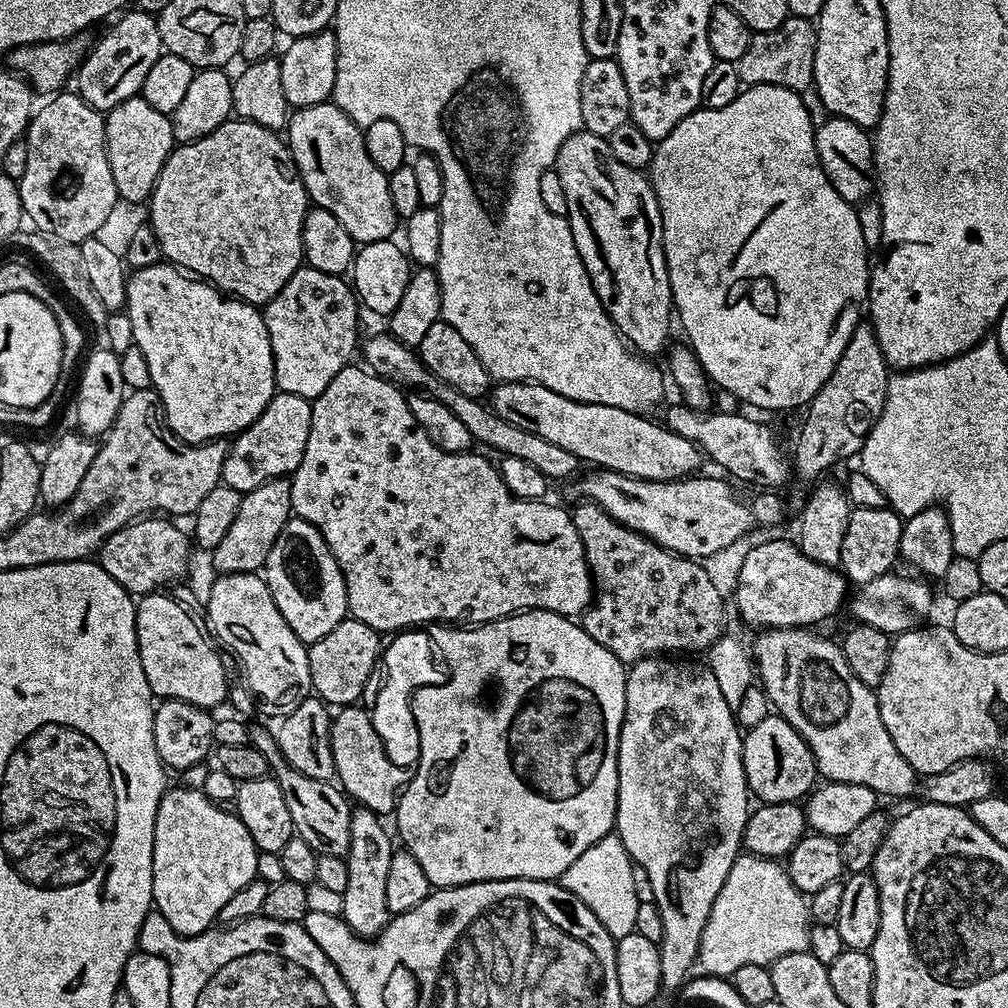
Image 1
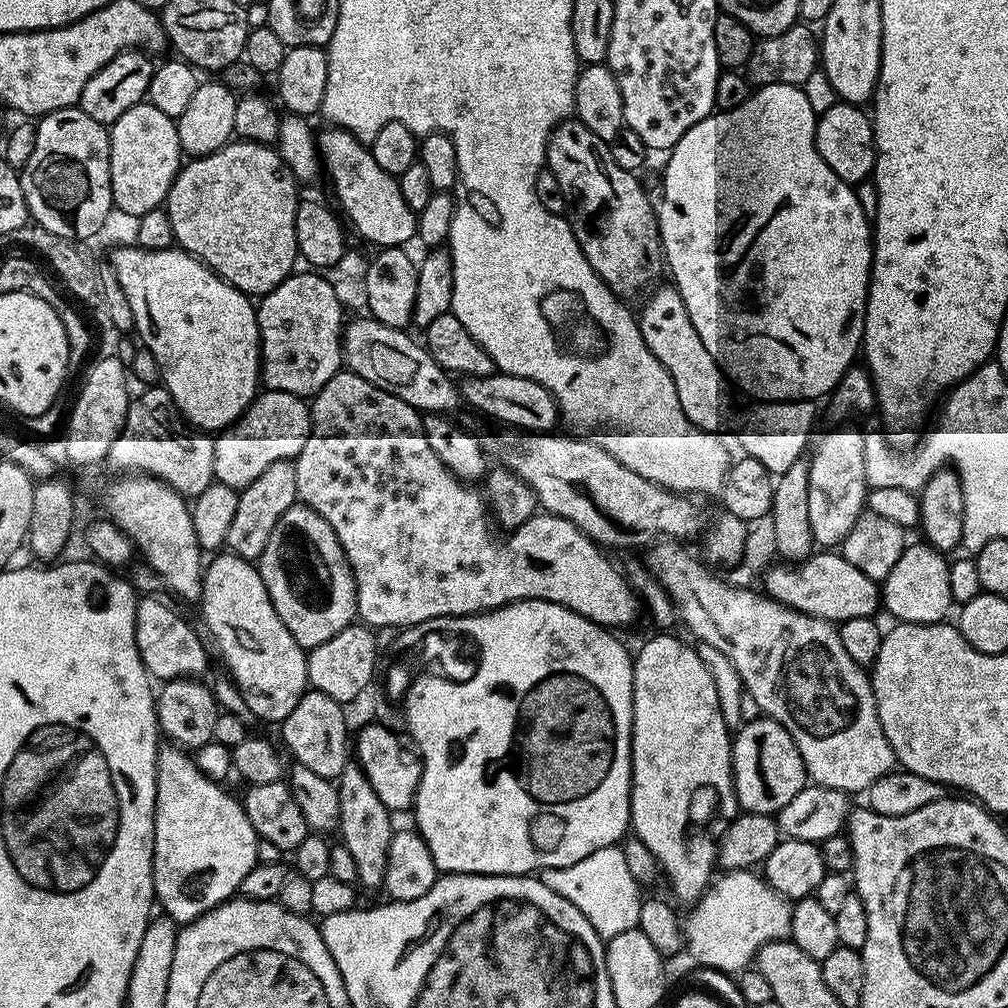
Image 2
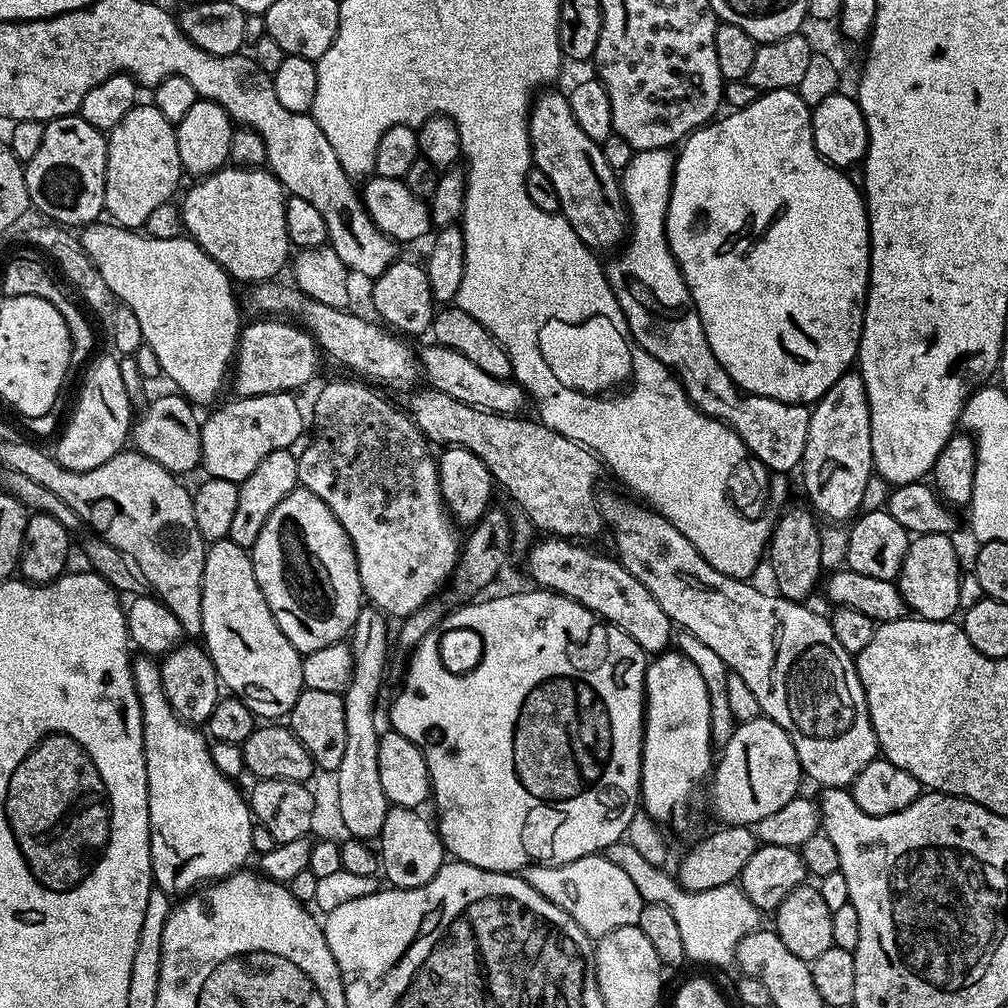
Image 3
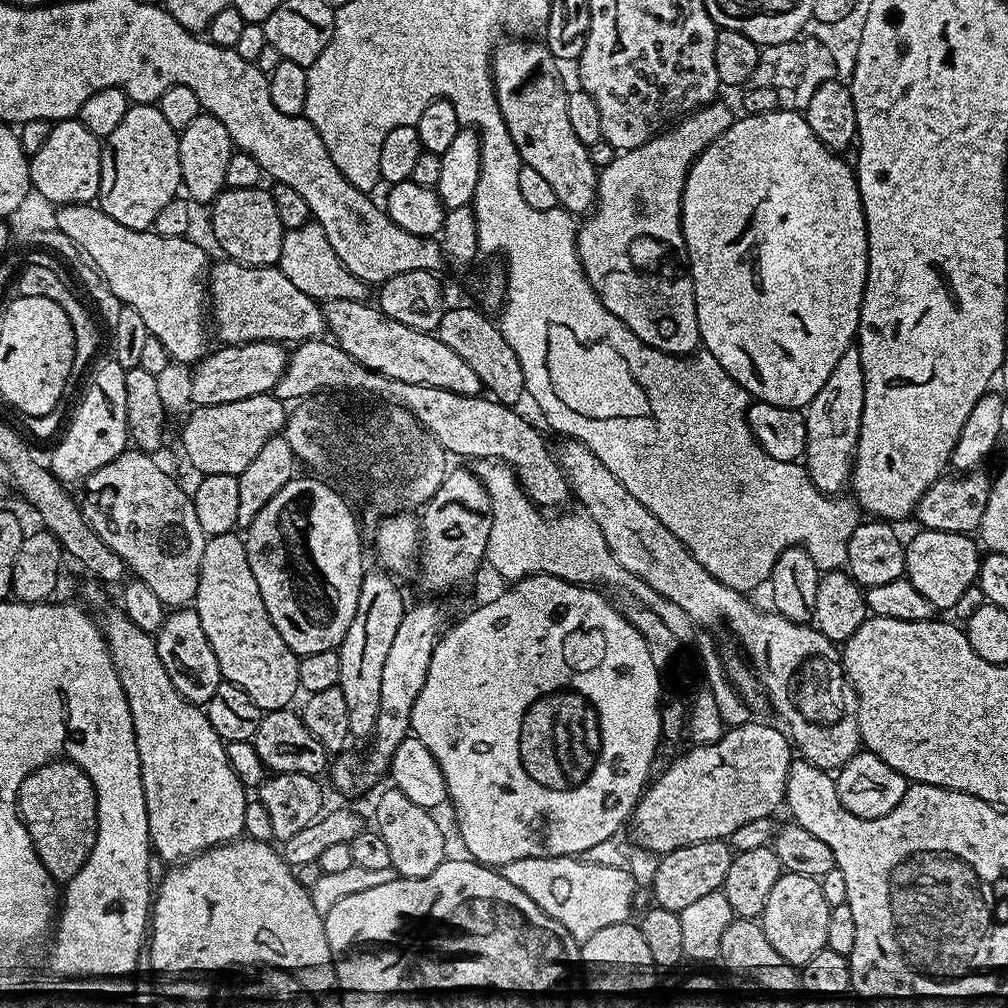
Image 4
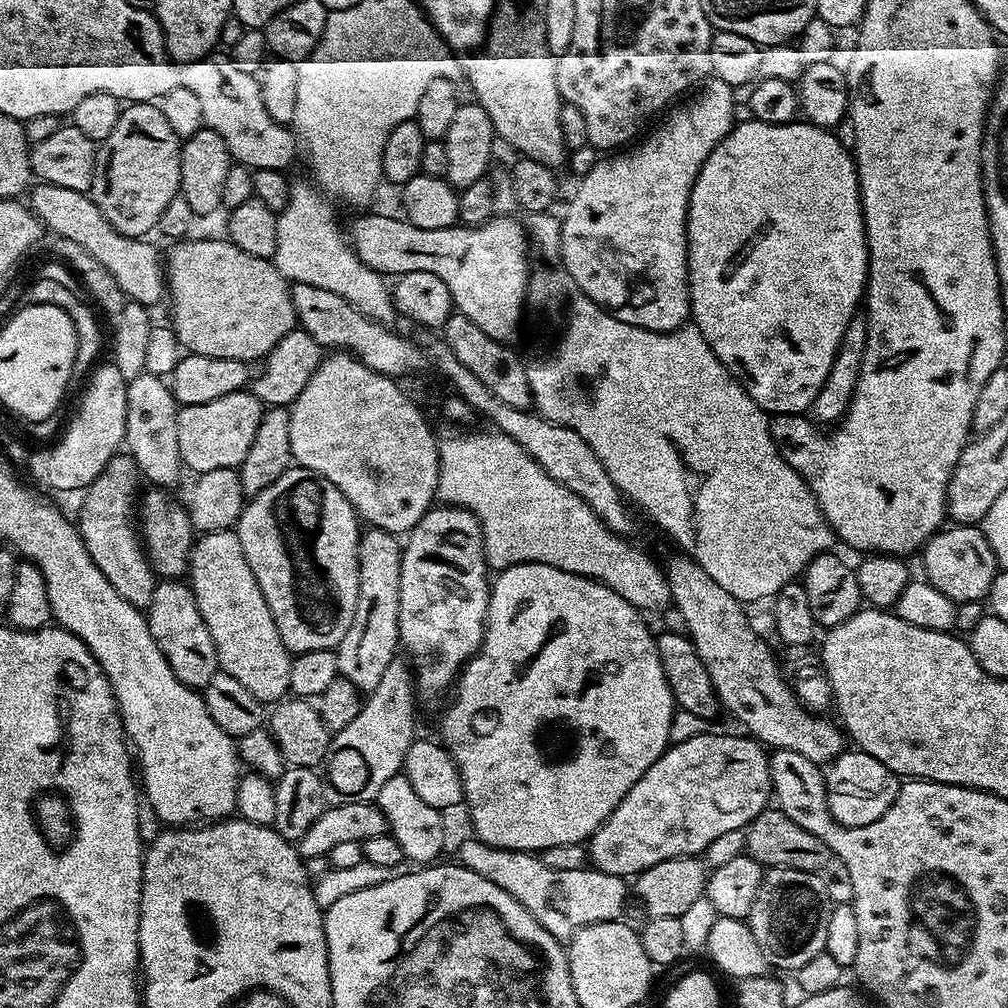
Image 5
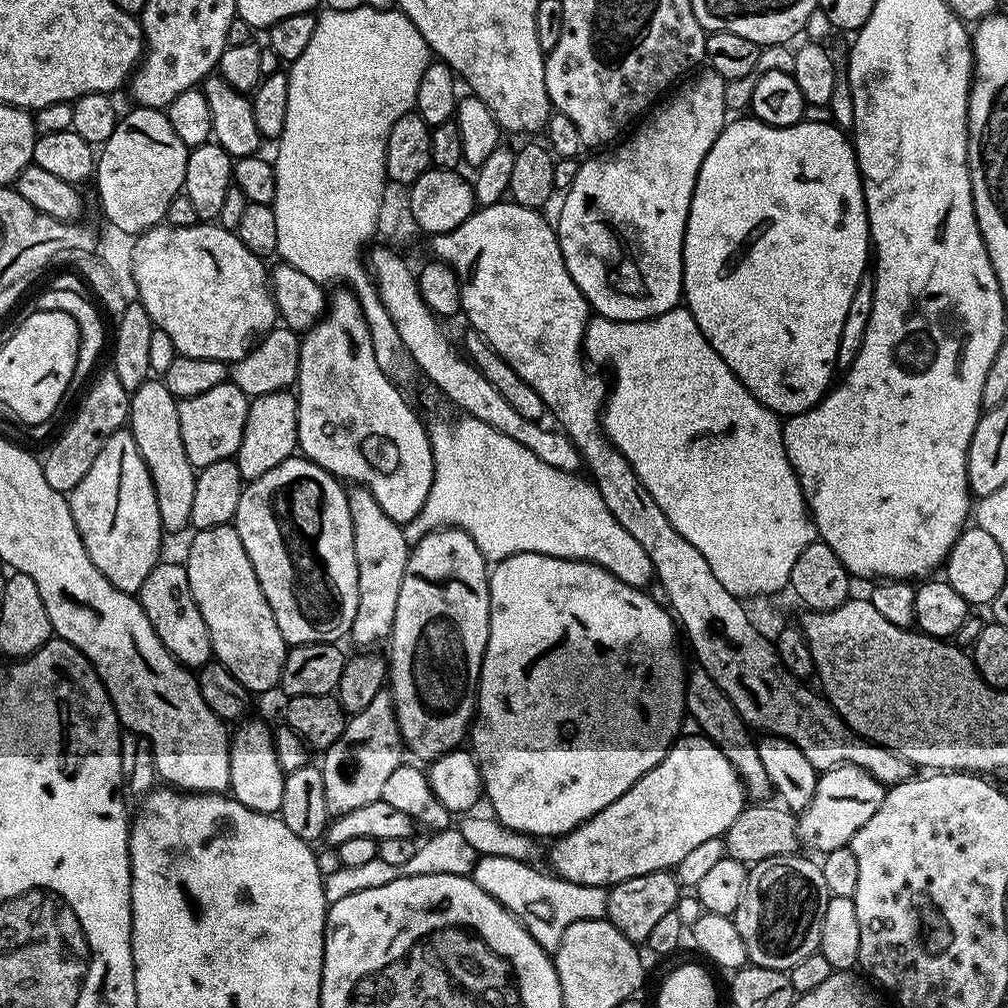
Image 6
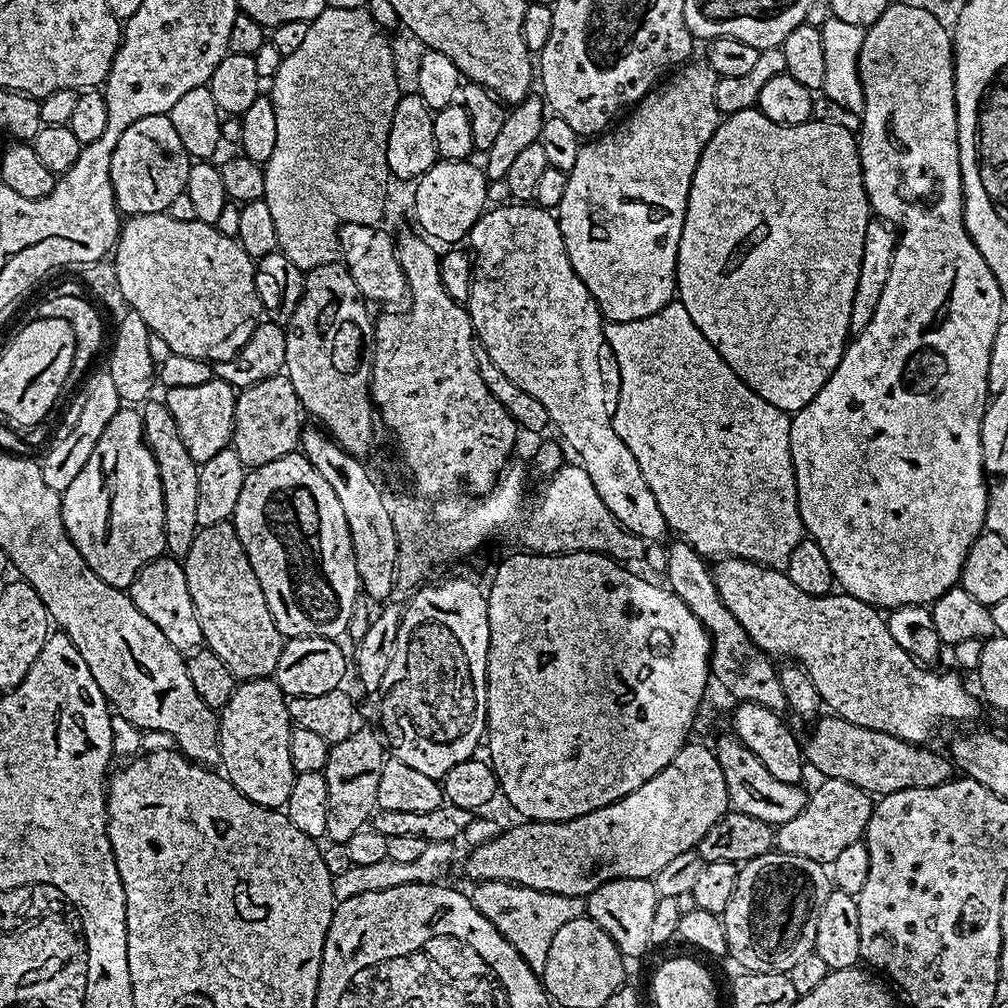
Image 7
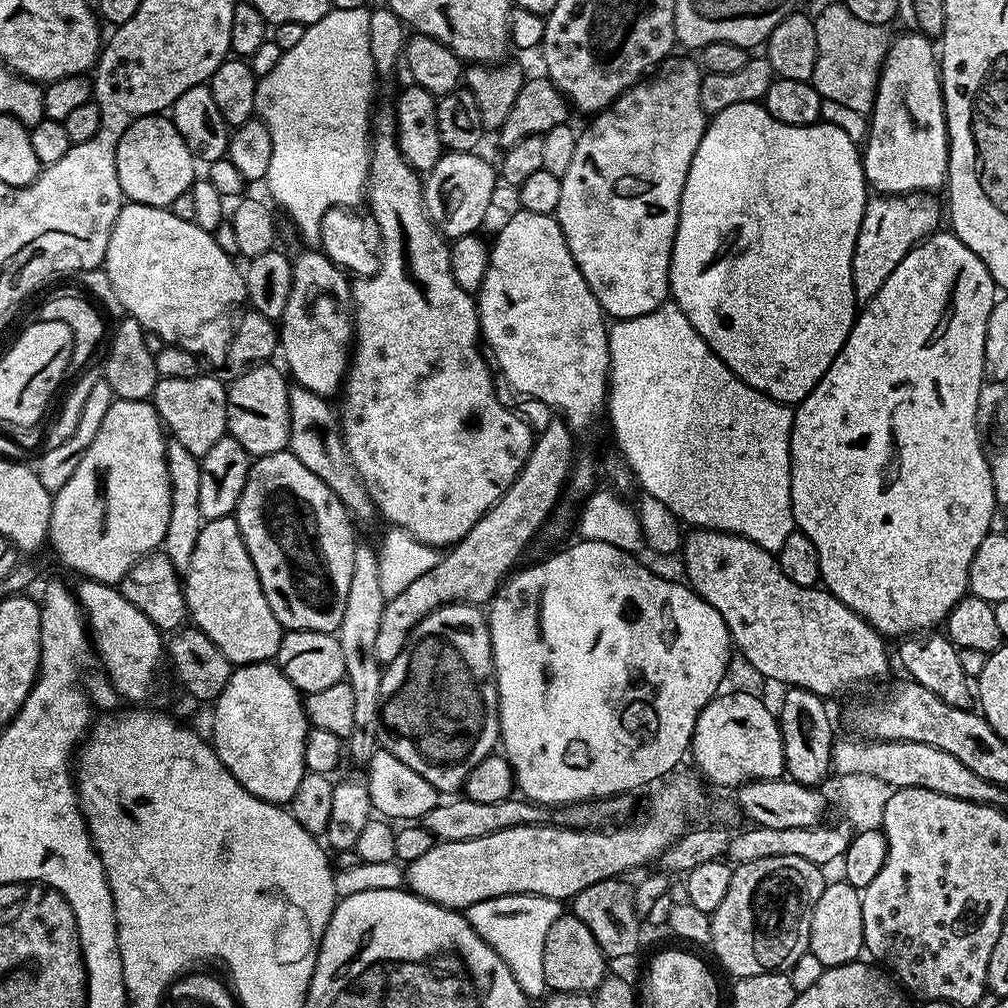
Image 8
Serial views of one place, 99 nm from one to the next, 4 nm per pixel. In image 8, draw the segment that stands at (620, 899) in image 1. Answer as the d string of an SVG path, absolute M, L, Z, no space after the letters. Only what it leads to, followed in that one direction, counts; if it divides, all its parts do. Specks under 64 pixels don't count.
M503 896L474 902L466 910L470 926L502 958L518 982L518 986L530 998L543 997L546 992L542 974L542 954L546 950L546 934L550 926L562 915L561 901L541 896Z

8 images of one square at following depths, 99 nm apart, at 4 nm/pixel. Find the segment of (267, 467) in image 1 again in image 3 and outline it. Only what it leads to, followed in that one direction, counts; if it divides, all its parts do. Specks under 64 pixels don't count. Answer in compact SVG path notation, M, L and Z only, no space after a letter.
M275 392L274 394L262 394L261 396L242 396L239 398L232 398L229 404L224 404L221 408L213 407L208 417L203 417L200 425L200 463L203 471L208 471L207 475L213 480L234 480L242 481L256 469L258 462L262 462L262 458L266 458L266 454L274 454L274 450L282 450L283 448L291 449L292 443L299 438L304 432L304 420L306 424L306 416L300 413L300 404L296 401L297 397L291 392Z

